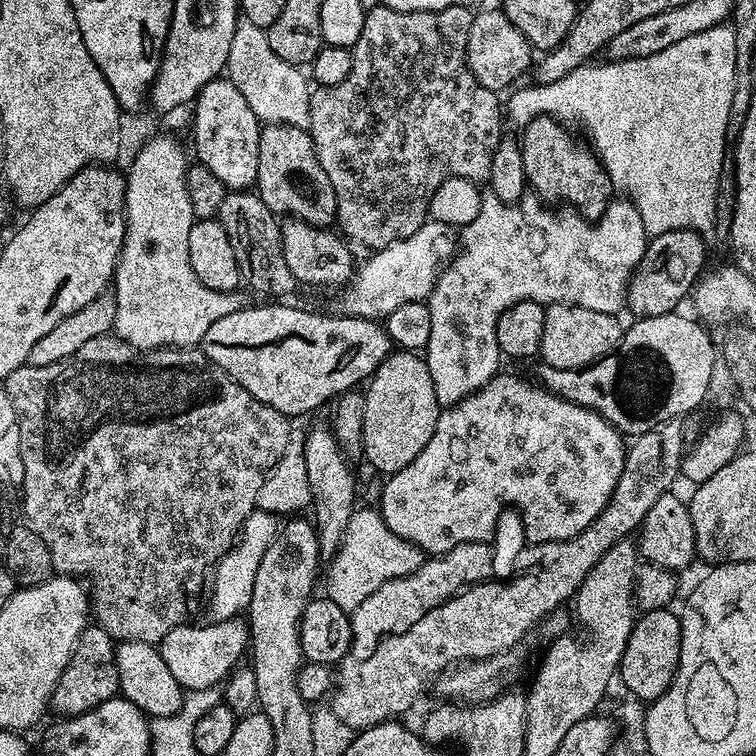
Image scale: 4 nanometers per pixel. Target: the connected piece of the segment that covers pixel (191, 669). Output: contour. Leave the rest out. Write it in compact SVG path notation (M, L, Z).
M240 618L208 622L206 626L191 624L179 624L160 641L158 647L163 661L169 667L170 674L174 675L175 680L185 691L217 687L235 669L240 662L240 655L243 652L245 655L250 644L248 625Z

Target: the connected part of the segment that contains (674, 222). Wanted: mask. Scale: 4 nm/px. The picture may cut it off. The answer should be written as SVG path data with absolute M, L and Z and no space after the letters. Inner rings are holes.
M723 24L718 27L707 28L698 34L690 34L688 38L682 38L682 42L674 42L674 46L666 46L666 50L658 50L658 54L650 54L646 58L630 58L629 60L608 60L604 64L584 63L581 68L576 68L566 78L562 78L553 84L542 84L524 88L521 92L513 91L512 96L512 120L517 126L530 123L535 116L550 116L561 122L580 119L582 127L588 131L590 147L599 158L600 164L608 171L608 177L612 179L613 189L620 188L625 197L632 201L632 205L642 214L642 226L649 228L665 228L667 232L675 228L689 228L691 232L708 234L713 231L716 218L716 196L719 194L720 174L726 168L724 163L724 146L729 145L731 122L731 103L734 97L736 70L736 45L734 45L735 32L731 25Z

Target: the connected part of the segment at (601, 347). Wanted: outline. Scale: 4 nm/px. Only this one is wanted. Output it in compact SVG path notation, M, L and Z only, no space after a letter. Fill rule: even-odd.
M549 304L544 309L546 326L542 326L539 359L549 368L574 370L596 363L602 356L615 353L620 347L622 324L611 312L586 310L573 304Z

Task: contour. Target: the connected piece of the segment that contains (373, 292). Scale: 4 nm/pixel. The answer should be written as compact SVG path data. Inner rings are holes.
M425 222L418 231L410 234L410 238L396 240L390 246L373 251L369 255L372 257L361 268L359 265L353 271L350 283L340 296L339 311L345 316L361 316L363 320L379 321L387 318L390 310L406 306L406 302L427 301L441 267L440 231L442 228L439 223Z

